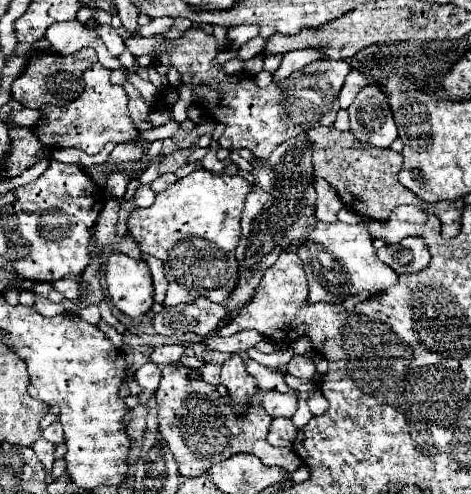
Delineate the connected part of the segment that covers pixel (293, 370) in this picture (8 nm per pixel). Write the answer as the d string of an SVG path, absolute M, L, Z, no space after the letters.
M295 355L289 365L287 365L287 371L295 377L303 377L303 379L313 379L315 377L315 363L301 357L301 355Z

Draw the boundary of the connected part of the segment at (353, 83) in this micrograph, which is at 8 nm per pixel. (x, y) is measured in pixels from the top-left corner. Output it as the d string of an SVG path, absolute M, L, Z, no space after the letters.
M351 71L351 73L347 75L347 79L345 79L345 85L343 85L341 93L339 93L339 105L341 105L341 109L347 109L349 103L353 103L353 97L357 97L357 93L359 93L363 87L367 87L367 85L369 85L367 79L361 77L359 71Z

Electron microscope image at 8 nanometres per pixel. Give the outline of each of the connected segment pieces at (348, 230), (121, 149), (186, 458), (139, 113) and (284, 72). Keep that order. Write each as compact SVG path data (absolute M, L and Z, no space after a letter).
M319 221L297 249L297 255L303 261L309 281L309 303L343 303L347 295L357 295L365 289L371 297L379 297L399 279L399 275L377 257L377 249L373 247L371 235L363 223L347 225L341 221Z
M121 143L113 149L113 153L109 155L105 165L113 165L113 163L123 163L123 161L139 161L147 155L149 151L149 143L147 145L137 145L137 143Z
M169 363L169 365L161 365L161 369L163 369L163 379L161 379L159 391L157 391L159 431L161 431L163 439L167 441L169 449L175 453L181 475L199 477L199 475L207 473L215 463L225 461L225 459L229 459L231 455L237 455L237 453L251 453L251 455L259 457L265 465L279 465L279 467L285 467L287 471L295 471L297 467L303 465L303 461L297 457L291 447L277 448L267 443L267 431L269 431L271 419L269 419L269 415L265 413L265 409L261 405L253 405L249 409L249 415L237 417L237 415L233 415L229 403L225 403L225 399L215 391L213 385L209 385L205 381L189 381L187 375L185 375L187 367L175 369Z
M129 81L123 83L123 89L125 89L127 95L129 95L129 111L131 111L131 119L133 119L135 127L137 127L139 131L151 129L151 123L147 123L147 119L145 119L147 113L149 113L149 105L147 105L145 99L141 97L141 93L139 93Z
M289 51L289 53L285 53L285 57L281 61L281 67L275 71L273 81L281 83L281 79L287 79L293 71L303 69L305 65L309 65L311 61L317 61L321 57L323 57L321 51L293 51L293 53Z

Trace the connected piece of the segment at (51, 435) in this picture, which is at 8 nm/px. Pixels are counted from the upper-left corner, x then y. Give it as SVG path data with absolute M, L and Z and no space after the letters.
M49 425L47 429L43 429L43 437L55 445L63 443L63 427L61 425Z

